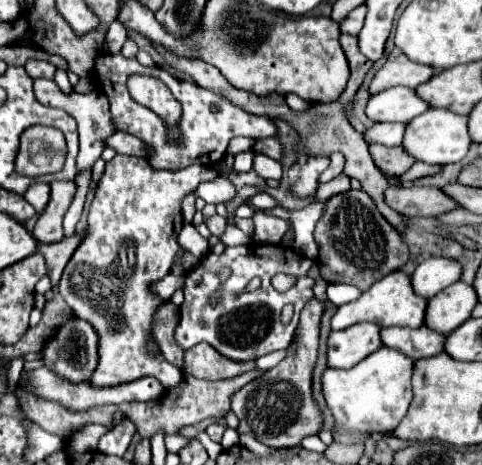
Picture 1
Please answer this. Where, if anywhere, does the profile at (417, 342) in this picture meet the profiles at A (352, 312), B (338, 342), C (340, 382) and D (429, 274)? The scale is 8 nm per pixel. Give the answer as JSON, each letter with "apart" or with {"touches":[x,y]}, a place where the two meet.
{"A":{"touches":[403,327]},"B":{"touches":[380,337]},"C":{"touches":[398,351]},"D":"apart"}

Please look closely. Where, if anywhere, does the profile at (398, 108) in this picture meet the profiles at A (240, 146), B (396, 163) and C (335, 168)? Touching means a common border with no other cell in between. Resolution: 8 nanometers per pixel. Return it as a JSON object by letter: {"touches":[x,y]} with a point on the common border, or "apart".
{"A":"apart","B":"apart","C":"apart"}

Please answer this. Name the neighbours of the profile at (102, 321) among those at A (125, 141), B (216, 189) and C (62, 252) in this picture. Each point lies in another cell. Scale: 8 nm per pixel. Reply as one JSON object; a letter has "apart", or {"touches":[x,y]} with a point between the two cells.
{"A":{"touches":[133,155]},"B":{"touches":[204,180]},"C":{"touches":[68,261]}}

